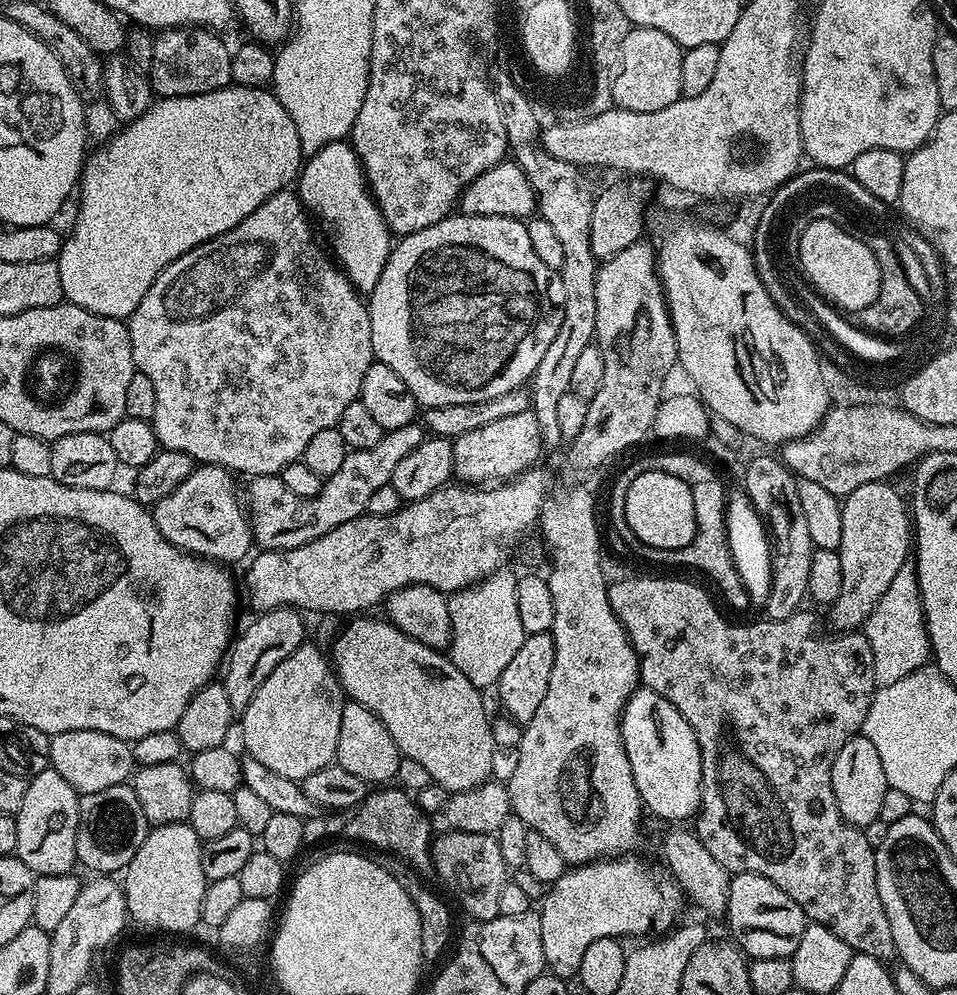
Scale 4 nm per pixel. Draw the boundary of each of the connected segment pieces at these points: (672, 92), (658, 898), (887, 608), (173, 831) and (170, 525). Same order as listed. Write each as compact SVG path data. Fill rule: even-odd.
M632 26L622 45L622 66L614 82L613 102L617 108L653 112L670 106L682 95L682 58L680 45L662 30Z
M621 854L569 867L563 878L545 891L544 909L538 912L547 971L561 978L575 977L590 942L598 942L603 936L625 938L644 936L652 931L667 933L677 923L680 907L686 904L680 885L675 879L667 879L660 881L636 854Z
M911 563L904 564L902 570L894 574L894 582L890 582L886 594L882 594L878 606L874 606L874 610L868 615L862 631L870 642L870 650L874 650L874 678L880 688L898 682L898 678L906 678L906 674L914 674L914 670L929 663L928 627L924 621L920 584L916 580L916 569Z
M186 822L155 825L122 873L127 915L142 927L157 928L160 932L188 932L197 927L202 894L208 885L202 874L201 847L198 834Z
M217 464L193 467L190 478L182 482L166 498L151 505L152 520L162 538L190 556L203 556L206 560L229 562L247 557L253 551L252 526L245 509L236 501L232 491L237 477Z

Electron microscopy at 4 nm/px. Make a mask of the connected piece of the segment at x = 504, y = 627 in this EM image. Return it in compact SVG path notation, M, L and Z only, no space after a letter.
M504 571L490 572L467 588L451 593L448 602L452 623L451 662L481 690L491 689L500 681L502 670L506 670L525 638L516 605L516 576Z

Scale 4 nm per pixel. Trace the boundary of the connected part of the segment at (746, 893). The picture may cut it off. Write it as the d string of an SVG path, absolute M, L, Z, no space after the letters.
M737 872L732 876L726 919L732 931L731 939L753 960L791 958L794 950L798 950L798 942L802 942L806 927L802 906L798 906L786 890L774 886L770 878L762 878L753 872Z

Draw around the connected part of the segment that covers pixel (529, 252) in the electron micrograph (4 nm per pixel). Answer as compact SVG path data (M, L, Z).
M449 214L444 219L438 221L434 226L426 226L426 230L418 230L414 234L403 237L393 247L392 252L388 256L386 266L382 270L382 276L378 278L378 286L374 286L374 290L367 297L368 313L370 314L370 334L372 335L372 355L379 363L390 366L390 370L394 370L394 374L398 374L398 378L402 378L402 382L406 382L406 386L410 390L410 394L414 394L417 405L424 408L433 408L434 406L446 406L454 402L470 402L477 404L483 400L490 398L498 398L498 394L506 394L515 388L525 387L531 381L534 370L538 370L538 362L542 362L542 358L546 355L546 349L550 347L550 342L554 342L554 334L558 334L558 330L562 326L562 318L564 317L564 309L552 297L552 288L554 292L554 272L553 269L546 266L546 262L542 262L542 258L538 258L538 254L534 254L534 245L530 242L530 234L528 233L528 225L523 219L515 216L466 216L463 214Z

